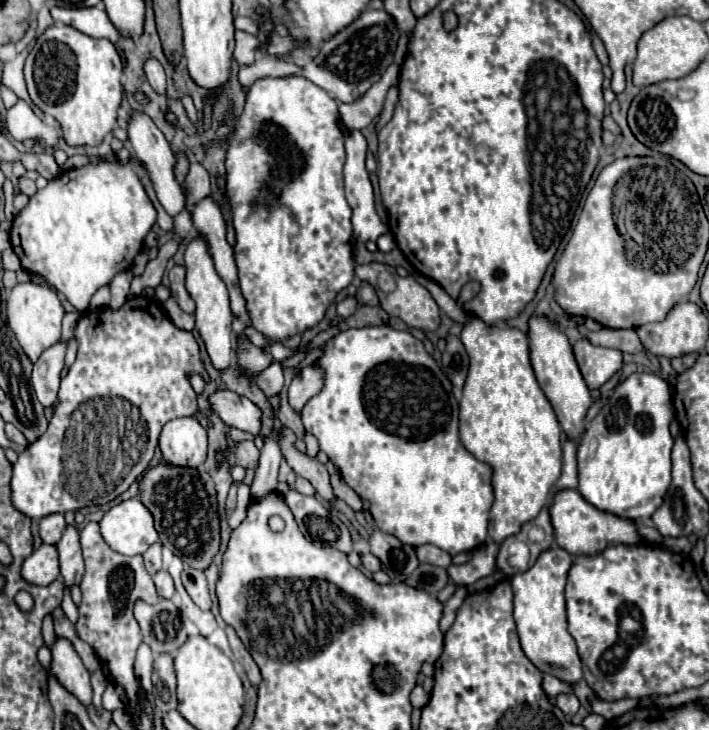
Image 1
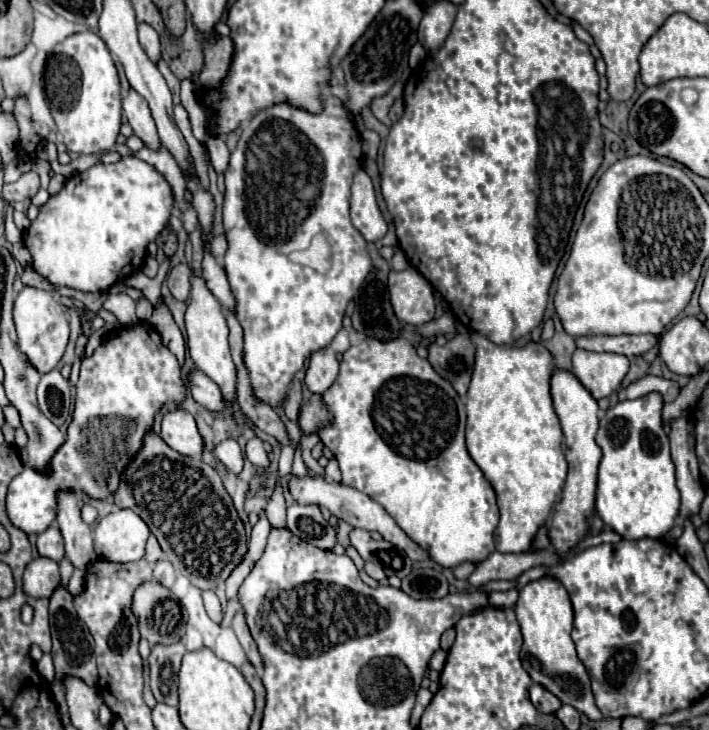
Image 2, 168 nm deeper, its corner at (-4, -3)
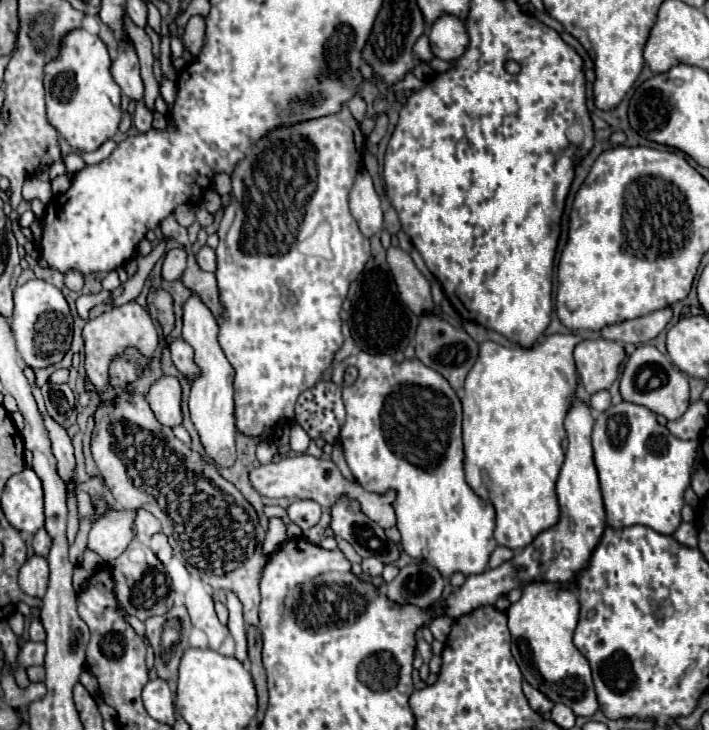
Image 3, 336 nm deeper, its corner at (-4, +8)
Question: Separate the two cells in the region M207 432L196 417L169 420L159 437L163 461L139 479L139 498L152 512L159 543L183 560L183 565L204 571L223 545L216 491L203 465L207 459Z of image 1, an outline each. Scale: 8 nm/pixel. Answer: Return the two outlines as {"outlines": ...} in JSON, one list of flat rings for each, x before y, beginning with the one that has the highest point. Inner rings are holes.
{"outlines":[[[196,417,169,420,159,437,163,462,179,468,203,467,207,459,207,432]],[[163,461,139,479,139,498,152,512,159,543,183,560,183,565,204,571,223,545,217,513,216,491,205,468,179,468]]]}

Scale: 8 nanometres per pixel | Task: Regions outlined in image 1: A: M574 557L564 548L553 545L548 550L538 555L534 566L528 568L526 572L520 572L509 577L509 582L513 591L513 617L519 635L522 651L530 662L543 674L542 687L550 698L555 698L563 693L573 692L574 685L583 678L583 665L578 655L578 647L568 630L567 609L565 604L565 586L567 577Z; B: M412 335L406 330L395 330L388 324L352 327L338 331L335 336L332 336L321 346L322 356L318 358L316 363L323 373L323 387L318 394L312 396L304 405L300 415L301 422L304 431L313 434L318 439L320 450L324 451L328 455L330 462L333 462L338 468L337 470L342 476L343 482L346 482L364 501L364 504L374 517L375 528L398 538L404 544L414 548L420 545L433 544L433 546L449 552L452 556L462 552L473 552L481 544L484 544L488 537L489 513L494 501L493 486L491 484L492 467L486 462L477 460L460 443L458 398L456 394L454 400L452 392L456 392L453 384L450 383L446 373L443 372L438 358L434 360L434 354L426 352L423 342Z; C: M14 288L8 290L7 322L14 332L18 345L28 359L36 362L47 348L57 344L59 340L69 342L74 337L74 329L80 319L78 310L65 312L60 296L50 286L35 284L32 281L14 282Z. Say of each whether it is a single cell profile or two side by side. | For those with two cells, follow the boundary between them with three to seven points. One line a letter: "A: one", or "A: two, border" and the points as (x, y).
A: two, border (543, 675), (548, 673), (573, 685)
B: one
C: two, border (65, 312), (61, 318), (60, 339)

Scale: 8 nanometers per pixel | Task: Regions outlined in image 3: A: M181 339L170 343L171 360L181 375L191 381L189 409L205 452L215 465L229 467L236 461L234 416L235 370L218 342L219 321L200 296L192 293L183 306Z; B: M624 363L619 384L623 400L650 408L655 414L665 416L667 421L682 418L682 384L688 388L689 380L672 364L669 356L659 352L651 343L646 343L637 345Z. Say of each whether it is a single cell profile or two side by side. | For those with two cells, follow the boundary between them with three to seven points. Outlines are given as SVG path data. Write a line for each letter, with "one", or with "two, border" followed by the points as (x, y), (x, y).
A: two, border (181, 339), (193, 350), (193, 360), (200, 370), (199, 374), (191, 381)
B: one

